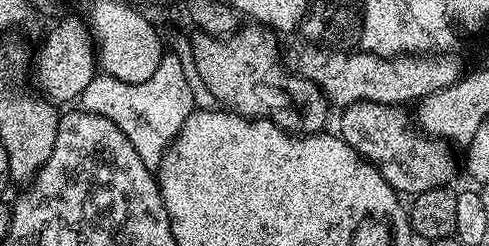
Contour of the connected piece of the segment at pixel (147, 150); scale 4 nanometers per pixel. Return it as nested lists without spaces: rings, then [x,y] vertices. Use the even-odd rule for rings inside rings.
[[[168,53],[158,65],[154,77],[141,83],[118,81],[109,75],[97,73],[90,85],[86,85],[79,102],[85,110],[114,121],[114,125],[118,125],[130,145],[138,149],[138,157],[142,157],[147,167],[156,169],[159,168],[160,158],[194,110],[192,87],[188,84],[187,74],[189,72],[186,70],[185,60],[183,63],[178,56]]]

